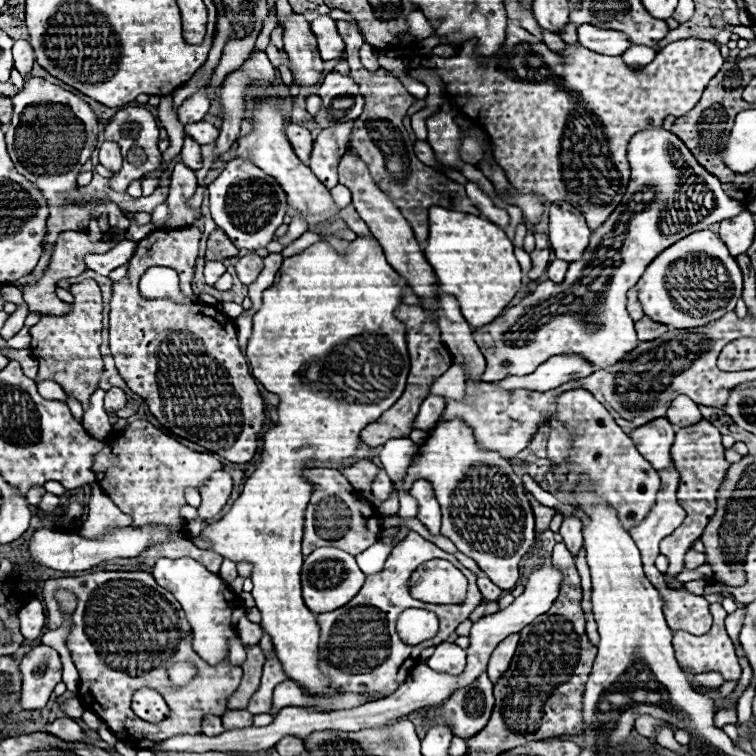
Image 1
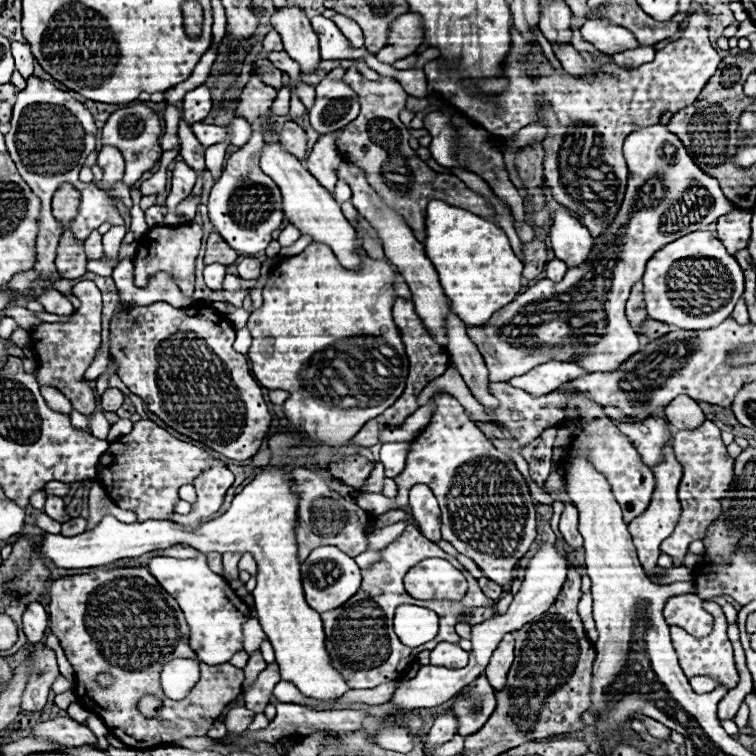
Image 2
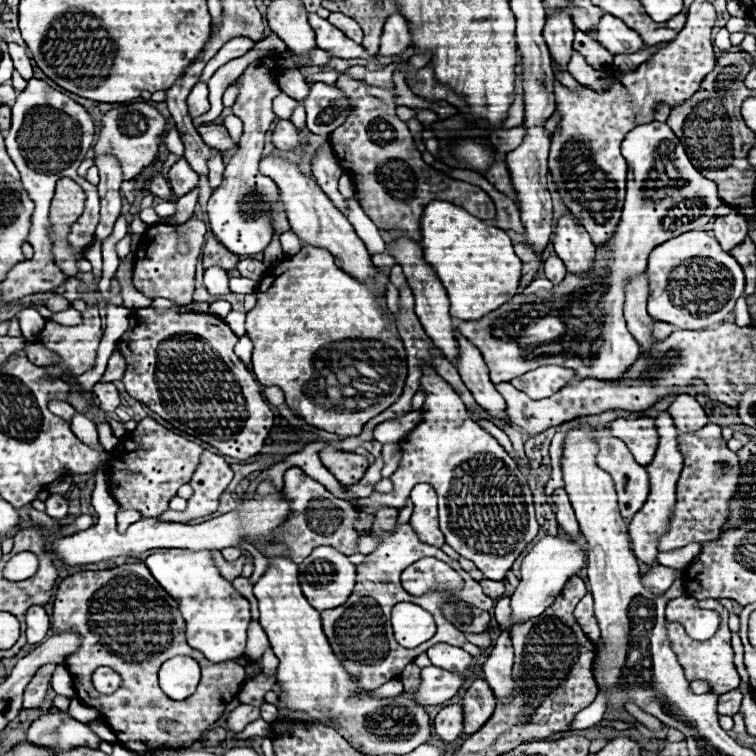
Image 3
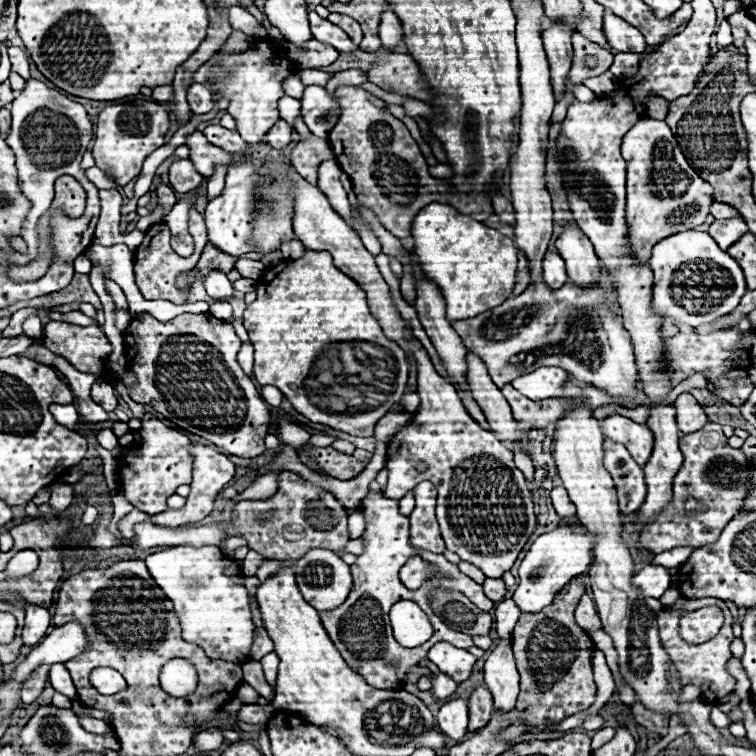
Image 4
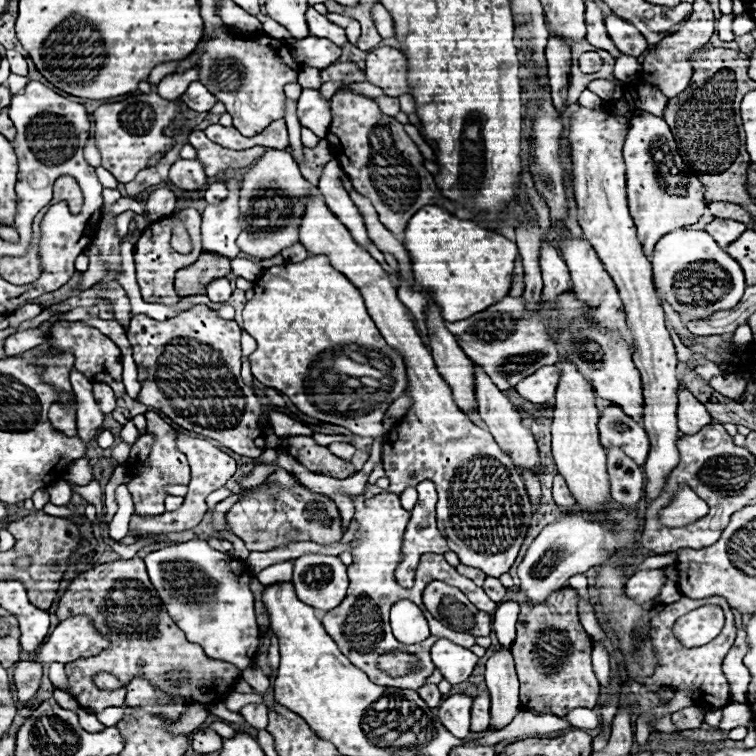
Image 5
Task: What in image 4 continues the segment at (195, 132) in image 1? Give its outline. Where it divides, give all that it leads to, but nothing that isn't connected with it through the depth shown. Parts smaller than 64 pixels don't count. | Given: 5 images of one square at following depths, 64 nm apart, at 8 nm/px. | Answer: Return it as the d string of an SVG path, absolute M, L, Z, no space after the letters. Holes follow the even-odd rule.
M220 124L206 126L206 128L202 130L202 134L208 138L210 144L214 144L214 146L226 150L226 152L242 152L242 150L246 150L246 148L244 148L246 142L240 138L240 134L228 130L228 128L220 126Z

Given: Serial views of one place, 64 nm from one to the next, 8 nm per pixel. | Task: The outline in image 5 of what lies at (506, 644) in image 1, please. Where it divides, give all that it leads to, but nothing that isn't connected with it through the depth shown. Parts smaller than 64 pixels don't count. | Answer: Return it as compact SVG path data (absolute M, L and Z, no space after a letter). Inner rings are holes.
M500 648L486 662L486 686L492 698L492 726L504 728L520 710L518 678L508 648Z

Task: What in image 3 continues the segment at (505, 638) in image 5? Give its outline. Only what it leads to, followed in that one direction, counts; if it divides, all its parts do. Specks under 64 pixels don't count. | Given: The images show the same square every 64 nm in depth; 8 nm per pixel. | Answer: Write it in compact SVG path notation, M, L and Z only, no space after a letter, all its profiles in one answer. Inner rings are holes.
M504 596L502 600L496 602L496 608L494 608L494 618L498 624L506 626L508 620L510 620L510 598Z

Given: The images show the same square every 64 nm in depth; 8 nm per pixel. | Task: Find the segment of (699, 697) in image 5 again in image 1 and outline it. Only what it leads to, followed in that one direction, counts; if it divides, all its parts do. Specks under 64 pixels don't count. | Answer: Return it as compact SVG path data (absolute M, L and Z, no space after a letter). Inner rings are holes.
M710 604L710 612L714 616L714 626L706 636L692 636L688 632L674 632L674 652L676 652L676 660L678 664L684 668L684 672L694 672L694 674L702 674L702 672L722 672L724 680L738 680L742 674L742 668L738 664L738 658L734 654L734 646L730 636L724 630L724 618L726 618L726 610L722 608L722 604Z

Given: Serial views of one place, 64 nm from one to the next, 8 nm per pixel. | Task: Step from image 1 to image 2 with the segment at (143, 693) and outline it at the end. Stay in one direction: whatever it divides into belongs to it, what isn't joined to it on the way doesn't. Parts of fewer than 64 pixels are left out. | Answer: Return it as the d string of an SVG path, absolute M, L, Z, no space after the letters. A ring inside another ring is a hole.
M148 694L148 696L142 696L140 698L140 702L138 702L138 710L146 716L146 718L154 718L154 716L158 716L160 710L162 708L162 702L156 698L156 696L152 696L152 694Z

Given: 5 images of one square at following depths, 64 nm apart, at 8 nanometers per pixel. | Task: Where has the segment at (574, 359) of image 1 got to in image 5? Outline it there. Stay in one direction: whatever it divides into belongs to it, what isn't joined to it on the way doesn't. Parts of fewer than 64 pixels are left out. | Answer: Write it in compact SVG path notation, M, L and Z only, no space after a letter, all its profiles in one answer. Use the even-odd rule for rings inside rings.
M542 366L534 374L526 376L516 384L516 392L534 404L544 404L554 398L560 380L560 370L556 366Z

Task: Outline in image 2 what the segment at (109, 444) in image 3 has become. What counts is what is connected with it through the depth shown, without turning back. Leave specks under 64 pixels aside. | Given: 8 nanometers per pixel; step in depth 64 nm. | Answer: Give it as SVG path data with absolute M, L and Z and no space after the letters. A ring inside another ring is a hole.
M96 406L96 410L88 416L88 428L90 428L92 436L106 440L108 430L110 430L110 422L104 418L104 412L100 410L100 406Z

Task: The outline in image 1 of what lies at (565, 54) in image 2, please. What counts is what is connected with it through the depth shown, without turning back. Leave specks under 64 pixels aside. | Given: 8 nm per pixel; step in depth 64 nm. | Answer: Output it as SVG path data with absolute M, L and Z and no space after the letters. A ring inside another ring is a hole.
M540 28L540 32L542 32L542 38L544 38L544 42L552 48L552 50L556 50L557 54L560 54L562 56L562 52L564 51L564 48L566 48L567 44L562 42L554 32L546 32L544 28Z

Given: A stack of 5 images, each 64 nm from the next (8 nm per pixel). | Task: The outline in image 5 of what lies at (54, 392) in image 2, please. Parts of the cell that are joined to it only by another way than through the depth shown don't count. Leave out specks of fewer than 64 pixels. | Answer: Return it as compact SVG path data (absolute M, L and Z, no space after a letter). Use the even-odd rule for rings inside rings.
M52 404L50 406L50 422L52 426L66 434L66 436L74 436L76 434L76 412L72 408L64 408L60 404Z

